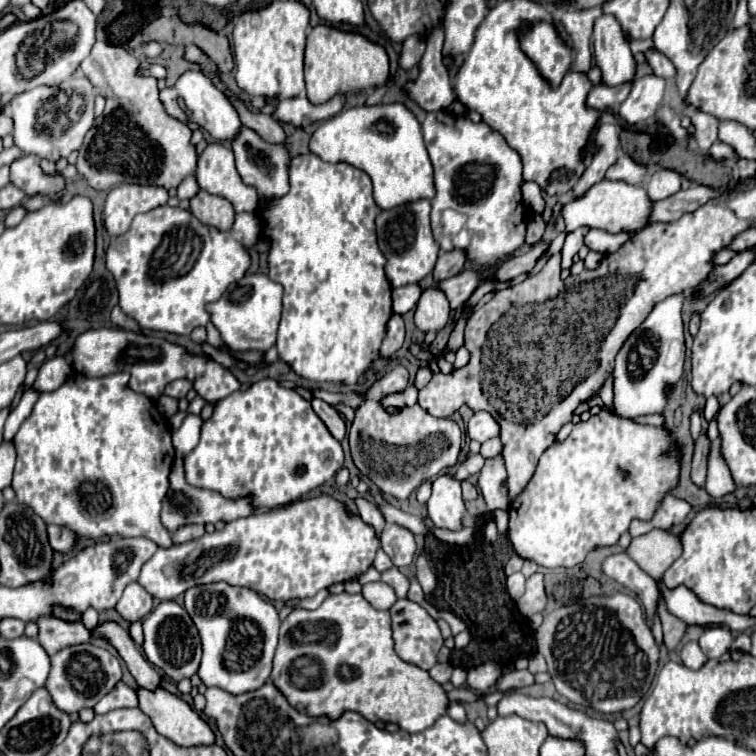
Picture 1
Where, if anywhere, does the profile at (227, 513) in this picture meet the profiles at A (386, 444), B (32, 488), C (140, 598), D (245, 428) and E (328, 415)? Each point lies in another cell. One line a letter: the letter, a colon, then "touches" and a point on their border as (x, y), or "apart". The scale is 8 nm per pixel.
A: apart
B: touches (165, 496)
C: apart
D: touches (216, 490)
E: apart

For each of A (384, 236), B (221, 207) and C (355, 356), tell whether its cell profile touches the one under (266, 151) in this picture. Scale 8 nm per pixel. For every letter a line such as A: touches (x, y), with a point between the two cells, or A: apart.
A: apart
B: apart
C: touches (288, 185)

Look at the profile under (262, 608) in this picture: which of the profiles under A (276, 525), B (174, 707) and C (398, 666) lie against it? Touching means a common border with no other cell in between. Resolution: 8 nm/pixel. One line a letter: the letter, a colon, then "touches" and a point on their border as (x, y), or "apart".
A: touches (230, 585)
B: apart
C: touches (275, 650)

